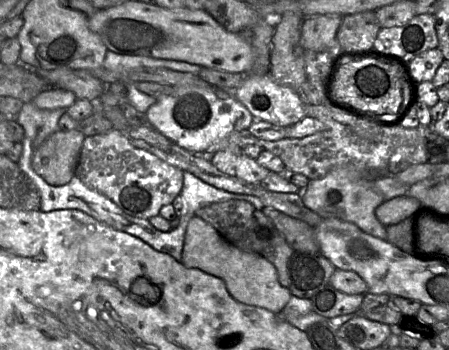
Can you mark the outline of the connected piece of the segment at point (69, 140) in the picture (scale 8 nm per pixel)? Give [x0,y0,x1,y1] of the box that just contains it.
[33,130,86,188]

